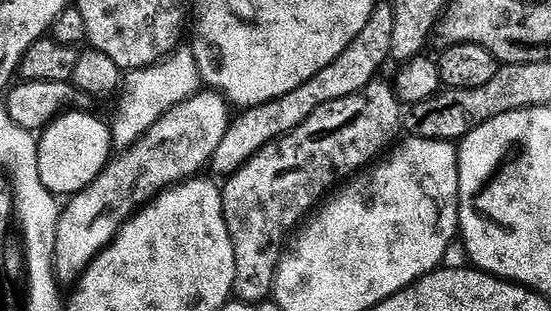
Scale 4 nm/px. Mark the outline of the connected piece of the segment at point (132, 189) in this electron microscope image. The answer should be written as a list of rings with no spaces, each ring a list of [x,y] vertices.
[[[209,91],[194,93],[183,103],[171,107],[171,111],[167,111],[167,115],[160,117],[130,149],[118,152],[85,190],[68,198],[67,204],[61,210],[55,239],[55,268],[57,276],[62,282],[76,282],[85,266],[109,244],[115,226],[130,212],[129,200],[132,197],[141,197],[144,193],[156,194],[170,185],[198,174],[203,165],[208,166],[212,162],[215,147],[219,147],[219,143],[223,143],[223,135],[227,128],[225,109],[227,110],[226,102],[220,96]]]

